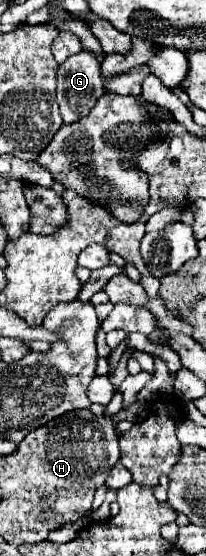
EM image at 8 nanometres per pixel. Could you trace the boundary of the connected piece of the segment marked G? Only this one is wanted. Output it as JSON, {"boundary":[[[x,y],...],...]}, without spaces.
{"boundary":[[[82,50],[60,64],[58,106],[64,124],[72,124],[88,116],[104,92],[106,90],[100,76],[100,62],[92,52]]]}

